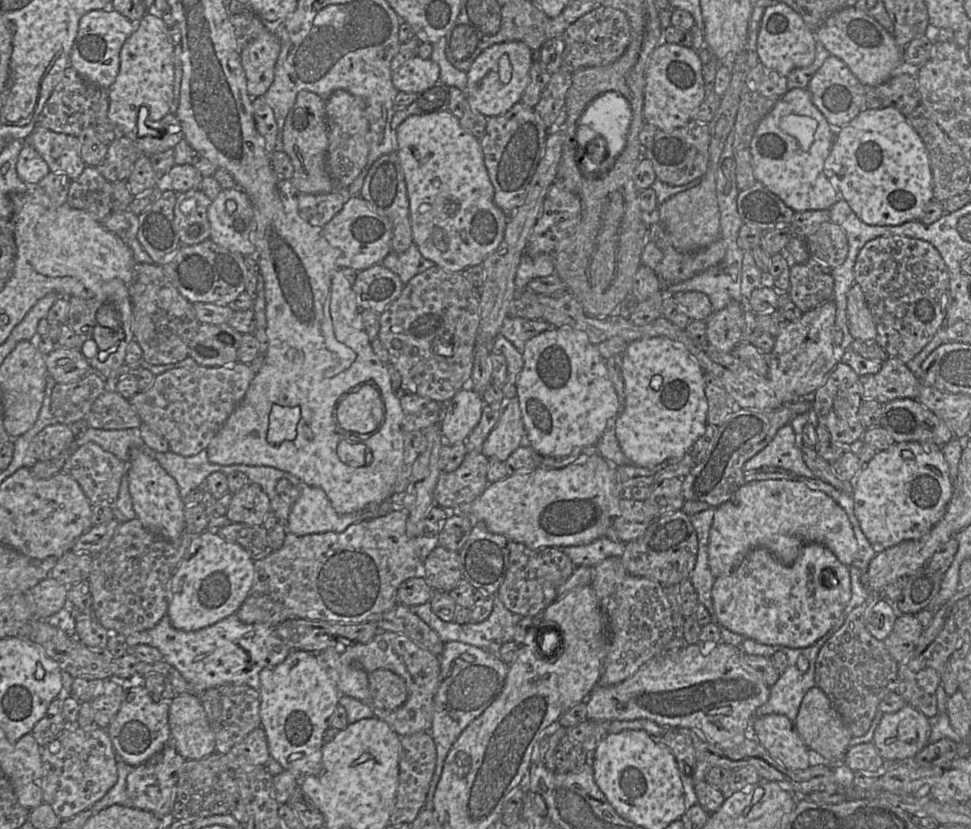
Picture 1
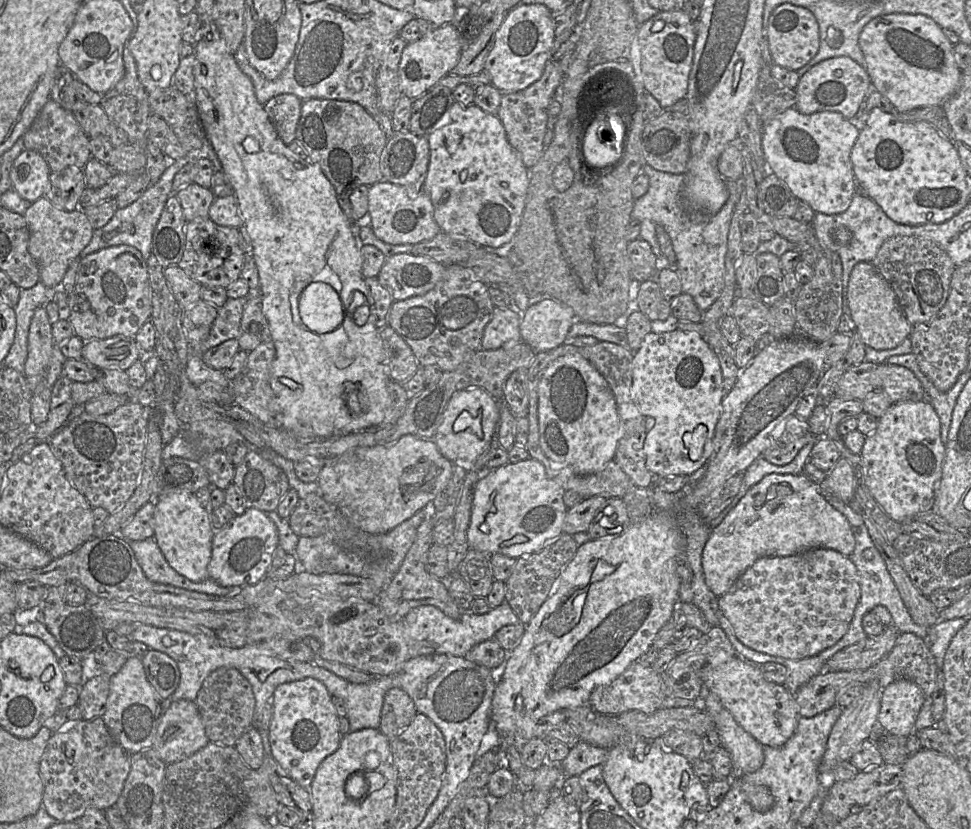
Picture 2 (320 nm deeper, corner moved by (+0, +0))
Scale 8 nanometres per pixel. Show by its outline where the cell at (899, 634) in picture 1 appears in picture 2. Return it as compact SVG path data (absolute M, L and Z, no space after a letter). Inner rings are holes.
M892 624L884 626L880 634L865 639L835 653L825 670L864 670L885 657L894 647L900 631Z

